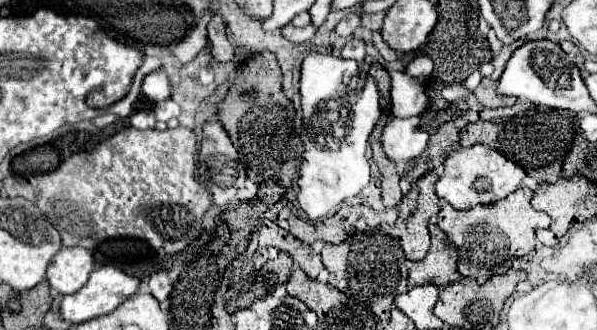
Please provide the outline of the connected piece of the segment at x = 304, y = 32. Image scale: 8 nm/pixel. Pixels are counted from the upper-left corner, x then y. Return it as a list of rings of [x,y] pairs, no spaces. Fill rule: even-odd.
[[[309,23],[305,29],[295,29],[293,25],[285,25],[283,27],[283,35],[289,39],[289,41],[293,41],[293,43],[305,43],[305,41],[309,41],[313,35],[315,35],[315,25],[313,23]]]

